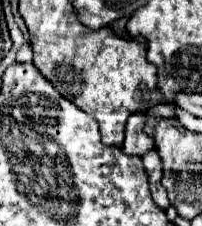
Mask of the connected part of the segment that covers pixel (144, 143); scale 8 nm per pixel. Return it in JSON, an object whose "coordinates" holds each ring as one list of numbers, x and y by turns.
{"coordinates":[[138,111,130,115,130,123,126,127,124,139,124,153,128,155,144,155,154,147,154,139,144,133,148,113]]}

